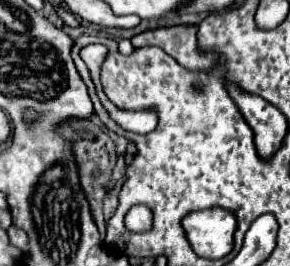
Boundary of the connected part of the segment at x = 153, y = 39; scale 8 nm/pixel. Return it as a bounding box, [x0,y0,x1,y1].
[135,24,219,72]

